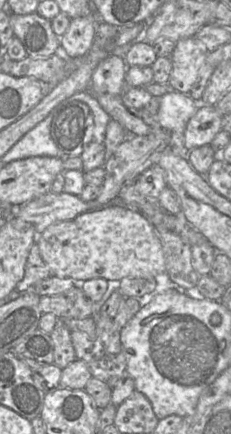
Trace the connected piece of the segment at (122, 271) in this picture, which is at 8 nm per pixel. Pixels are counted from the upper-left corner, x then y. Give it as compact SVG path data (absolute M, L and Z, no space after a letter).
M125 205L93 208L73 220L50 226L37 235L35 241L51 275L58 278L120 281L124 278L156 277L166 271L162 244L155 228L139 211L132 211Z

